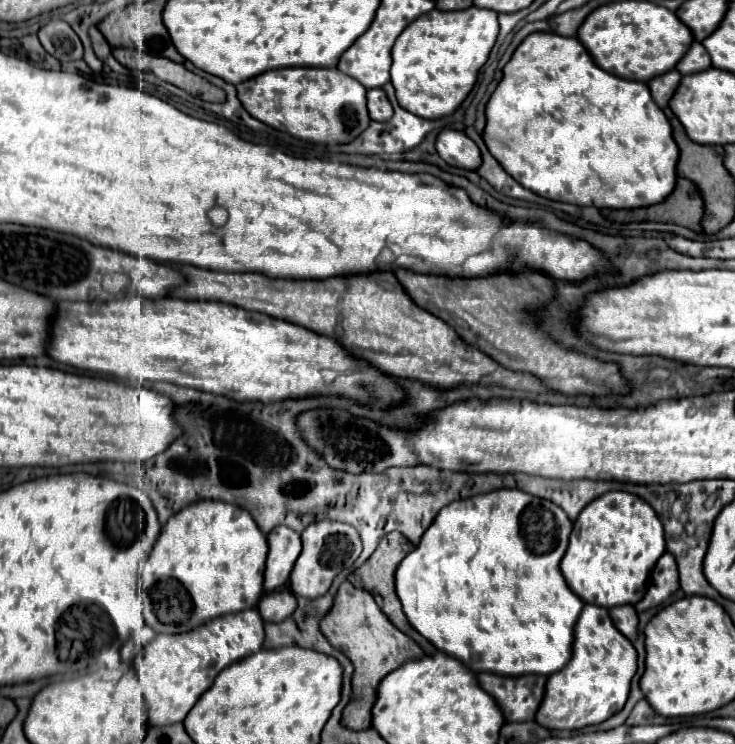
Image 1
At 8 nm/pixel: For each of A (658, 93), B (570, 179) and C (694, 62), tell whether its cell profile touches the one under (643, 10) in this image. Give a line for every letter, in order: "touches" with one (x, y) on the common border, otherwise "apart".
A: touches (660, 74)
B: touches (603, 68)
C: touches (684, 54)

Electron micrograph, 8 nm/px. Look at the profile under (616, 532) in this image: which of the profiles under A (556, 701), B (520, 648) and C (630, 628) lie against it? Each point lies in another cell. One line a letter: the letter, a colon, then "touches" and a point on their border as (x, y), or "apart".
A: touches (598, 605)
B: touches (562, 572)
C: touches (622, 604)

